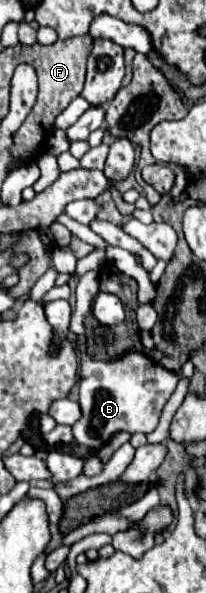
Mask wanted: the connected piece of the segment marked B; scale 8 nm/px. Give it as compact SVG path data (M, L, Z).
M88 271L80 277L76 287L76 309L72 313L70 329L78 335L78 353L82 359L80 365L80 407L82 419L72 425L74 441L78 445L86 445L90 449L100 449L110 441L112 435L126 431L126 433L152 433L160 421L162 409L170 395L176 389L180 379L180 371L168 371L160 363L152 361L140 351L128 351L114 361L96 361L86 355L86 339L84 339L84 317L90 311L92 297L98 295L98 273Z

